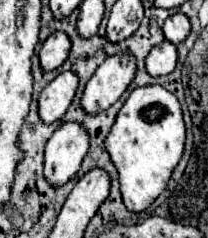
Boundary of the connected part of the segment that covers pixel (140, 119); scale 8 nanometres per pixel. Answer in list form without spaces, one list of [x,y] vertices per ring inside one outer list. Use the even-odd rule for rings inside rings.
[[[142,86],[132,90],[104,142],[110,160],[118,168],[122,200],[130,212],[146,210],[166,190],[170,174],[182,158],[184,138],[182,110],[172,92],[164,86]]]

